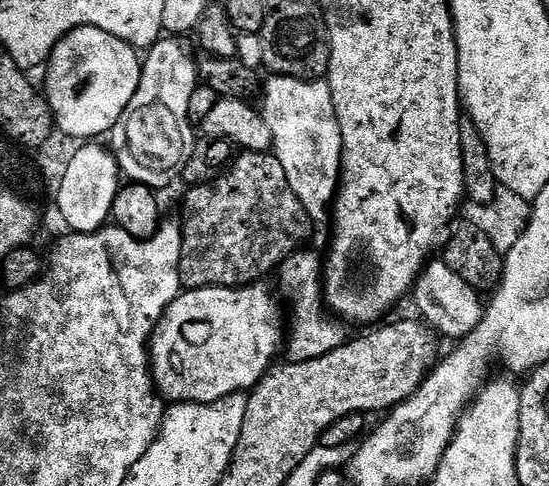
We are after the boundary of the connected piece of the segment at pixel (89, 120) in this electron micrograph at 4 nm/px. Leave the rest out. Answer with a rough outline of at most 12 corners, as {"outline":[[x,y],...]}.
{"outline":[[85,25],[44,67],[55,130],[113,132],[139,87],[133,46]]}

